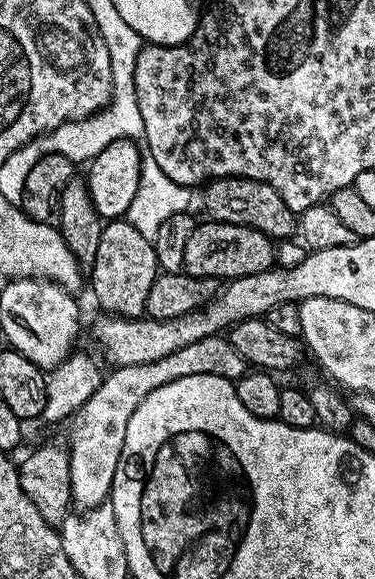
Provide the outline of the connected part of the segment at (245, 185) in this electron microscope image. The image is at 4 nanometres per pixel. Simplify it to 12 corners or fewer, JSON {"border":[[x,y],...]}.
{"border":[[211,178],[212,222],[293,239],[298,215],[260,180]]}

